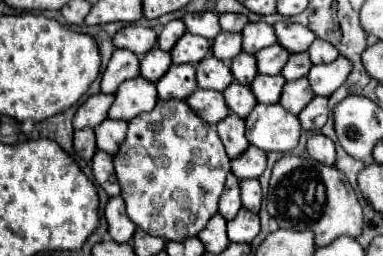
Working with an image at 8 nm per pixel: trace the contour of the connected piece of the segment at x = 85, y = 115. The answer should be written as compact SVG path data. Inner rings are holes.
M94 94L90 96L76 112L74 116L74 128L82 130L82 128L96 128L100 126L106 118L108 118L108 110L114 102L114 94Z

